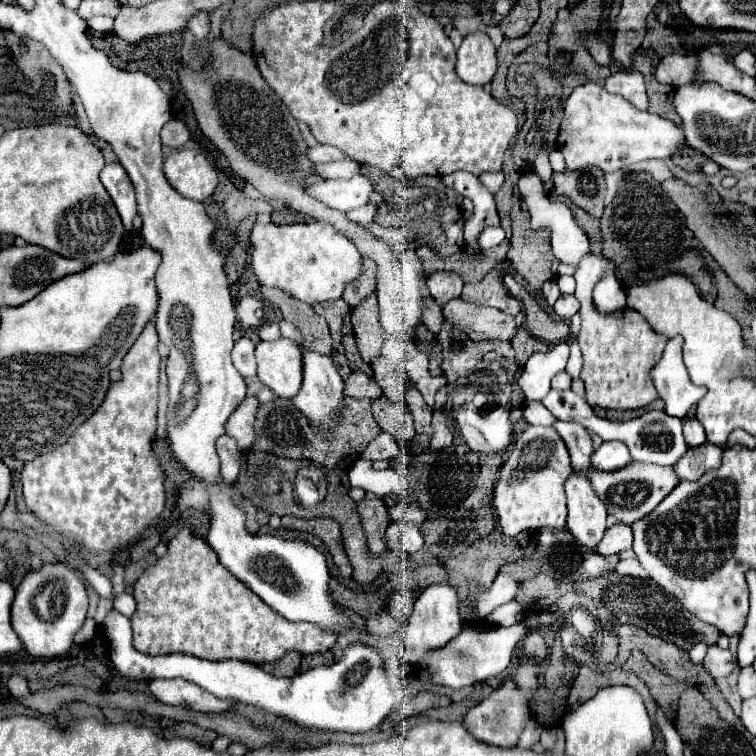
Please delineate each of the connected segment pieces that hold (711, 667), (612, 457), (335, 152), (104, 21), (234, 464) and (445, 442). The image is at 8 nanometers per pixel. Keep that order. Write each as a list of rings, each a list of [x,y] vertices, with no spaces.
[[[708,644],[708,652],[704,658],[704,668],[708,674],[712,674],[714,678],[722,678],[728,676],[734,670],[734,658],[730,654],[730,650],[722,650],[718,644]]]
[[[602,442],[602,446],[592,454],[594,468],[604,472],[620,470],[630,462],[632,462],[630,450],[626,448],[626,444],[620,444],[620,442]]]
[[[318,144],[314,148],[308,150],[310,154],[310,160],[312,162],[332,162],[332,160],[352,160],[350,156],[342,154],[338,148],[332,148],[332,146],[324,146],[324,144]]]
[[[94,16],[86,22],[88,28],[103,34],[111,32],[114,25],[114,20],[106,16]]]
[[[222,436],[216,442],[218,448],[218,456],[220,456],[220,474],[224,484],[234,484],[238,470],[240,470],[240,452],[234,444],[234,440],[230,440],[230,436]]]
[[[434,420],[432,426],[434,426],[434,434],[430,438],[430,448],[432,450],[448,448],[452,444],[452,432],[450,432],[446,420]]]

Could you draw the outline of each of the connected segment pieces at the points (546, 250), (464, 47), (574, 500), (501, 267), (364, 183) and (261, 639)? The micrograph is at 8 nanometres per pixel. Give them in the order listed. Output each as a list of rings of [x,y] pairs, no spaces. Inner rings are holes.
[[[520,200],[512,206],[512,238],[510,238],[510,246],[508,246],[508,260],[512,262],[512,268],[536,290],[542,288],[544,282],[548,280],[556,280],[558,278],[558,266],[560,260],[556,260],[556,256],[552,254],[552,246],[550,246],[550,232],[548,230],[532,230],[530,228],[530,214],[526,204]]]
[[[470,32],[458,48],[456,74],[476,86],[484,86],[496,74],[496,46],[484,32]]]
[[[576,472],[566,482],[568,530],[588,550],[596,552],[606,530],[606,506],[598,500],[590,482]]]
[[[502,260],[494,266],[494,270],[490,270],[486,274],[486,278],[482,282],[464,284],[460,298],[474,302],[474,304],[482,304],[482,306],[492,306],[502,312],[508,312],[510,316],[516,316],[522,310],[522,302],[518,302],[514,296],[510,296],[510,292],[506,292],[502,276],[508,266],[510,266],[510,262]]]
[[[356,174],[348,180],[322,180],[308,186],[314,198],[322,200],[326,206],[348,212],[360,208],[370,202],[370,194],[374,192],[374,182],[364,174]]]
[[[188,528],[180,530],[168,544],[168,554],[162,556],[152,568],[148,568],[134,586],[136,612],[132,614],[132,634],[134,646],[140,652],[150,656],[158,654],[190,654],[204,660],[242,660],[250,664],[266,664],[278,662],[288,652],[322,654],[328,652],[336,634],[322,632],[306,622],[288,622],[278,612],[274,612],[268,604],[264,604],[244,582],[234,578],[218,560],[216,552],[200,538],[192,536]]]

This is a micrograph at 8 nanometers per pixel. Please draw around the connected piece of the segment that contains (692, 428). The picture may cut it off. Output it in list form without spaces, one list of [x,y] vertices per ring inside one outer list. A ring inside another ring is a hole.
[[[686,418],[684,420],[684,438],[688,446],[702,446],[706,442],[706,432],[698,418]]]

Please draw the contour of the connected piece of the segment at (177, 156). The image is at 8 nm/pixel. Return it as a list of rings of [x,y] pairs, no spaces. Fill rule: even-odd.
[[[174,150],[164,158],[162,170],[178,194],[198,202],[212,196],[218,182],[216,170],[198,150]]]

